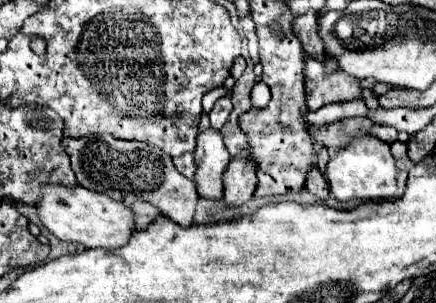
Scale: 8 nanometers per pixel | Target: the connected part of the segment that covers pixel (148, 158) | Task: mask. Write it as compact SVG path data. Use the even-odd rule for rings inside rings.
M99 134L83 138L63 138L63 148L71 156L71 164L81 186L103 192L113 200L123 202L125 206L131 206L137 200L151 202L177 224L193 224L195 204L199 198L195 182L179 174L171 162L171 156L167 156L153 144L143 144L137 140L117 140L111 134Z

